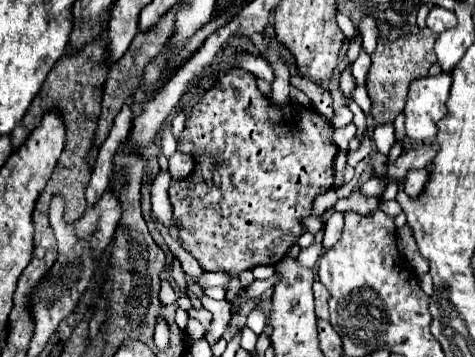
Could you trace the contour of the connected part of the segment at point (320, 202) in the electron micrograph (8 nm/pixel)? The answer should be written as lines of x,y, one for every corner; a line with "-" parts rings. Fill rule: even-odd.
328,190
326,194
318,196
318,198
314,200
314,214
322,214
324,210
332,208
332,204
334,204
336,200
338,200
338,198
336,198
336,192
334,192
334,190

